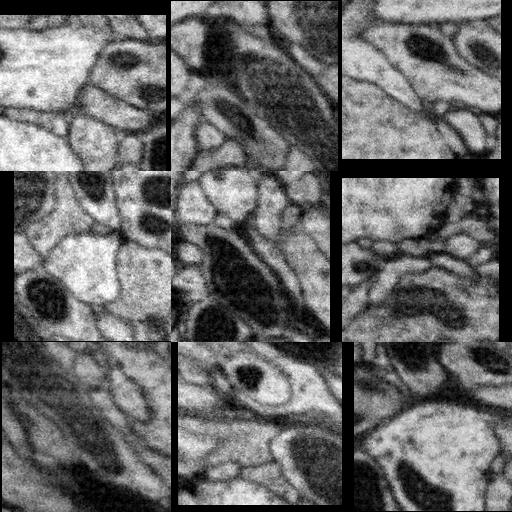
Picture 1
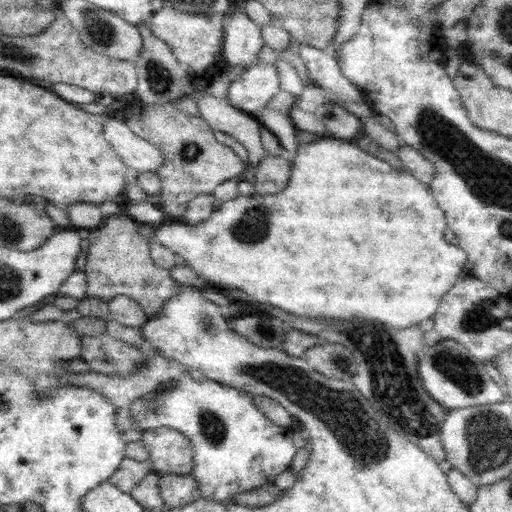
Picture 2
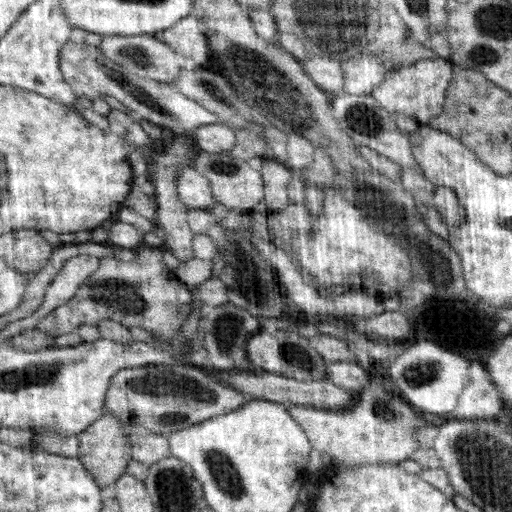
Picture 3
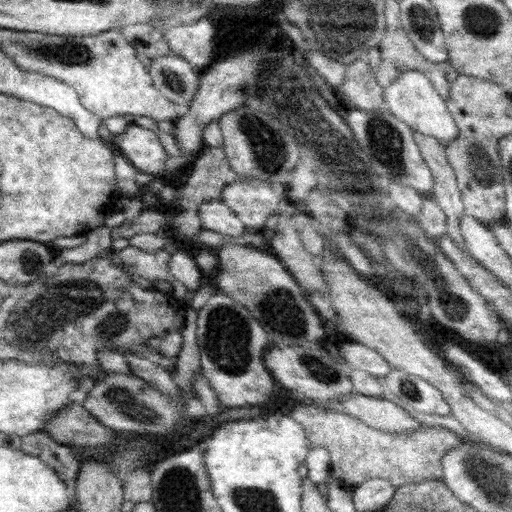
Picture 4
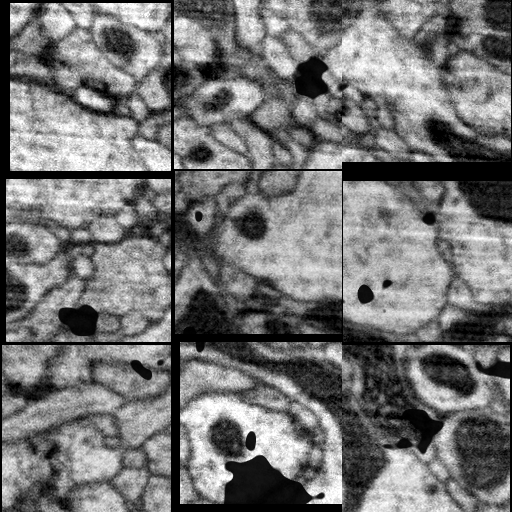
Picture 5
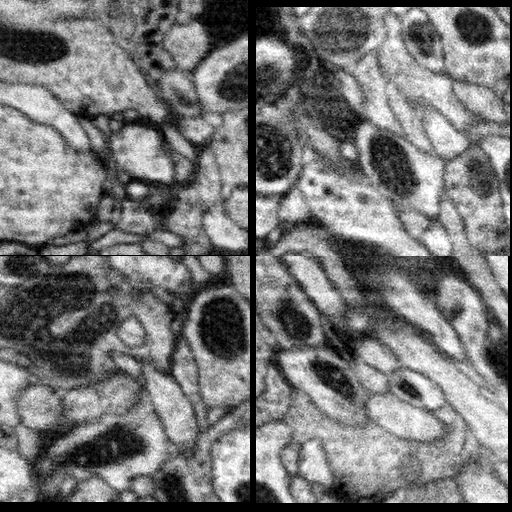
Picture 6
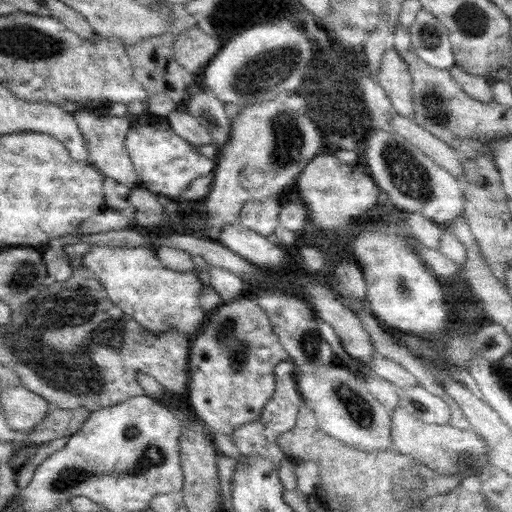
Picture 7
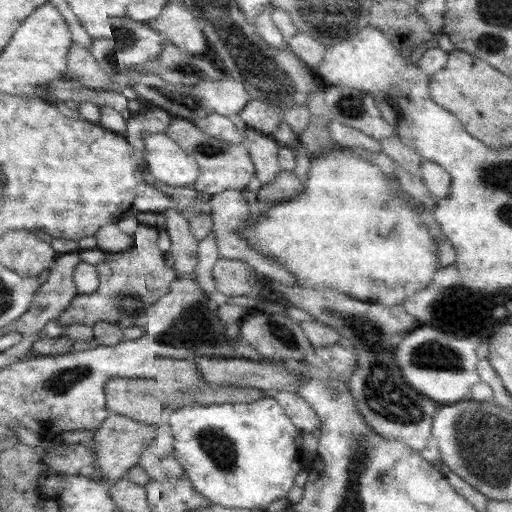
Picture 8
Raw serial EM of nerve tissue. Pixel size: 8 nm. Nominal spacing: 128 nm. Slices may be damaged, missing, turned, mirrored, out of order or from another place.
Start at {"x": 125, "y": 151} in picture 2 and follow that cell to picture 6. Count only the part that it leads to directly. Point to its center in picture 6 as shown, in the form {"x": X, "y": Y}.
{"x": 224, "y": 234}

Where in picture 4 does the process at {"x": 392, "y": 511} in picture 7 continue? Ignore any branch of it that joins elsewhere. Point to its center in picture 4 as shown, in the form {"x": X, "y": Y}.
{"x": 358, "y": 453}

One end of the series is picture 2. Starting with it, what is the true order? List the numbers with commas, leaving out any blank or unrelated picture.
2, 5, 8, 3, 1, 4, 6, 7

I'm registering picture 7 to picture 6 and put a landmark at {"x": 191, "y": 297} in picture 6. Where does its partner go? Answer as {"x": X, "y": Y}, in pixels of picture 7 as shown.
{"x": 197, "y": 307}

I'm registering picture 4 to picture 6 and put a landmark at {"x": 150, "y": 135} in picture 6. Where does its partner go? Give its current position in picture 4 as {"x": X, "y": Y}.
{"x": 159, "y": 136}

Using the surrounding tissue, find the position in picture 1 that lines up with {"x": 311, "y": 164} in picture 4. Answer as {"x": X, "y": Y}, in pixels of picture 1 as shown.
{"x": 307, "y": 164}

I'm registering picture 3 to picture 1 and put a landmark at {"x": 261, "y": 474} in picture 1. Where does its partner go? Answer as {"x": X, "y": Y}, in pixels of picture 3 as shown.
{"x": 425, "y": 481}

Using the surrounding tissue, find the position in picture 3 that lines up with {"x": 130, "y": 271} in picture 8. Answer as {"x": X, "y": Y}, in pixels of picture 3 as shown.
{"x": 129, "y": 260}

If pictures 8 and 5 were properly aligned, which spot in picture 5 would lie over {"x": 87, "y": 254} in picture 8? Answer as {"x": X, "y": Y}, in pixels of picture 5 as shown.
{"x": 91, "y": 251}

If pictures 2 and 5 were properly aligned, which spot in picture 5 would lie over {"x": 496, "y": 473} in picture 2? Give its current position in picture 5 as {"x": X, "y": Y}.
{"x": 493, "y": 476}

